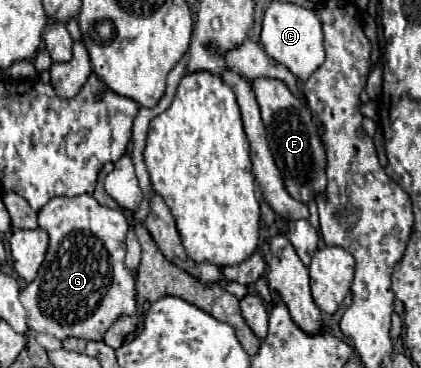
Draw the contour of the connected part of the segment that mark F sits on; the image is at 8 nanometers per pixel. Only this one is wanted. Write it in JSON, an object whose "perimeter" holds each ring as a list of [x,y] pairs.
{"perimeter":[[[256,78],[252,80],[252,88],[262,110],[270,152],[276,160],[276,166],[280,168],[288,194],[300,200],[302,204],[314,202],[316,196],[324,196],[328,160],[324,156],[324,144],[318,136],[318,128],[312,120],[312,114],[308,112],[308,106],[302,100],[298,100],[282,80]]]}

